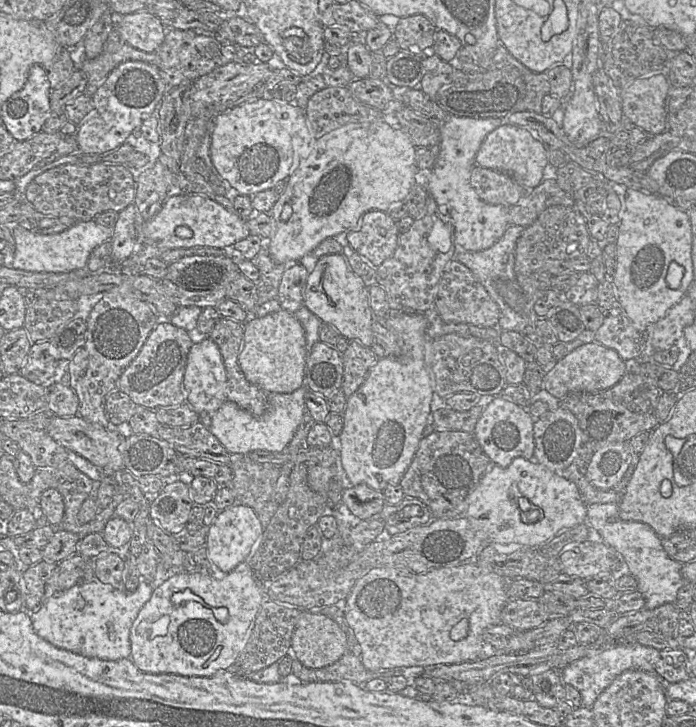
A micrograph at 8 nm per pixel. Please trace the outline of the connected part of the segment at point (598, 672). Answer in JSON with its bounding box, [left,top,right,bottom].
[559,643,659,708]

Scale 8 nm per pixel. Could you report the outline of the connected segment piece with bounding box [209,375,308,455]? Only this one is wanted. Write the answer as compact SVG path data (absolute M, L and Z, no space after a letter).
M305 375L303 385L292 393L269 393L267 395L269 408L261 416L254 416L237 404L226 401L211 415L209 429L232 454L245 455L256 450L281 453L287 448L301 423L306 409L307 391Z

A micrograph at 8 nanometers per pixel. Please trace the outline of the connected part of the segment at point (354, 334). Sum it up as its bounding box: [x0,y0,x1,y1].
[304,254,376,346]

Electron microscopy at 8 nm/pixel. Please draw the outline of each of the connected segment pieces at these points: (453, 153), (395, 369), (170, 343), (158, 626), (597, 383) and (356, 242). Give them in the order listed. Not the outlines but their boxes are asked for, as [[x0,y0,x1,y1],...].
[[427,115,509,251],[333,312,433,492],[117,321,193,410],[130,561,265,677],[543,339,625,399],[342,210,400,268]]

